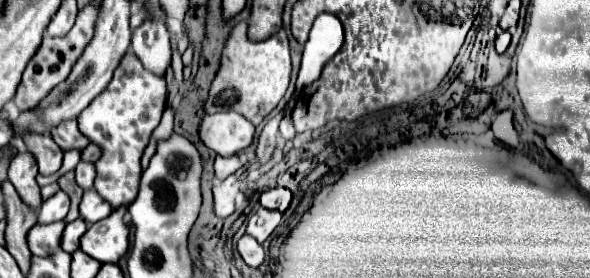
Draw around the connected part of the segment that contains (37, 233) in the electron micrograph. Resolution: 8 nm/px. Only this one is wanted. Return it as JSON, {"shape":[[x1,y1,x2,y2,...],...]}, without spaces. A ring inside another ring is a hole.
{"shape":[[64,221,50,225,34,225,28,233,28,247,36,257,50,257,60,247]]}

